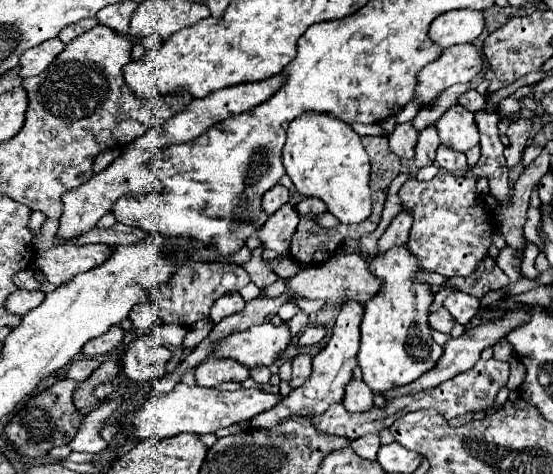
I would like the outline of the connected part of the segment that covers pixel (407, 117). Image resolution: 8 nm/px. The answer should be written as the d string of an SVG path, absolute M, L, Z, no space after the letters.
M413 101L413 103L407 103L405 107L403 107L403 111L397 115L397 123L407 123L407 121L411 121L417 113L419 113L419 103L417 101Z

